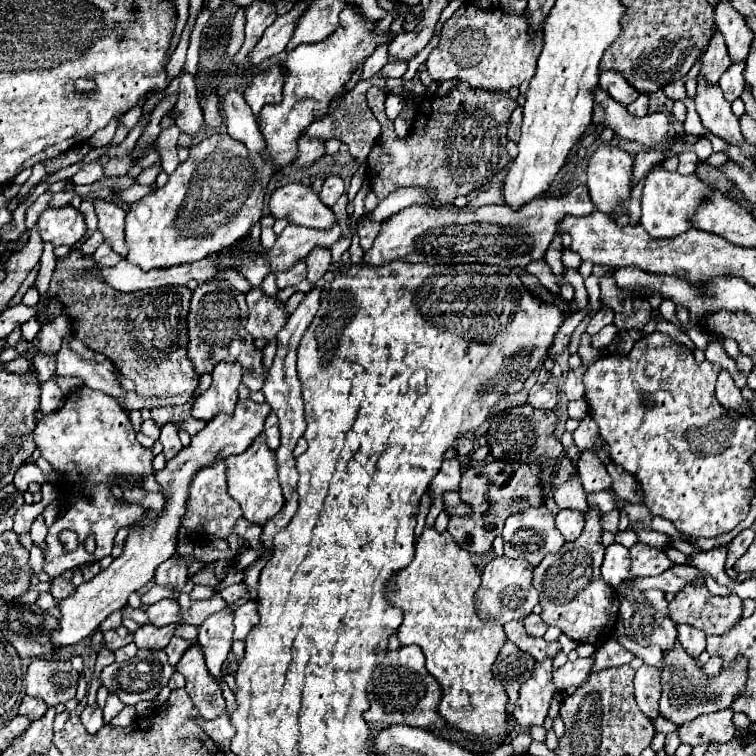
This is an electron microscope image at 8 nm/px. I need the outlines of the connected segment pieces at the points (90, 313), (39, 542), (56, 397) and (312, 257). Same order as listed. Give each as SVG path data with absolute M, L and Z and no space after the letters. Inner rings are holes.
M72 250L64 260L58 262L50 290L66 304L68 318L72 322L74 336L82 340L90 350L96 350L110 358L116 368L136 384L136 394L140 396L174 396L188 390L194 390L198 384L198 376L194 372L192 362L188 360L188 330L186 330L186 314L190 308L190 288L188 286L160 286L156 290L140 290L132 294L120 294L100 282L92 272L82 272L82 268L90 268L94 260L90 256L82 256L80 250Z
M40 516L40 518L36 518L36 522L34 522L31 527L30 534L32 536L32 540L34 540L34 544L36 544L36 546L40 546L42 550L44 550L44 536L46 536L46 532L48 532L48 526L46 526L44 518L42 518L42 516Z
M51 377L41 387L40 408L46 416L60 409L65 402L65 396L56 383L55 377Z
M316 246L316 250L312 250L306 258L304 258L306 266L308 266L308 282L316 284L326 272L328 272L328 266L330 266L330 250L324 250L322 246Z

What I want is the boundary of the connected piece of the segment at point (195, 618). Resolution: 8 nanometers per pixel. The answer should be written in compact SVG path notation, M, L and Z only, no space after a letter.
M180 594L178 602L180 602L180 608L184 612L182 618L194 626L200 626L200 622L204 622L206 616L210 616L226 606L224 600L220 598L220 594L216 594L212 600L202 600L202 602L194 602L194 600L190 600L188 594Z

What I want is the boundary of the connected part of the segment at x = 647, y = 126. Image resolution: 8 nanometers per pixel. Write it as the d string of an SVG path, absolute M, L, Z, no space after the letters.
M594 88L594 126L610 128L620 138L640 142L644 146L656 148L666 142L668 138L668 116L662 112L648 114L644 118L636 118L628 114L626 106L618 104L614 98L610 98L602 88Z

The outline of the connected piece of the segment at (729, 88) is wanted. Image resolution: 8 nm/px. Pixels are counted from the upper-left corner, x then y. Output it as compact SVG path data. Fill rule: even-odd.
M744 62L732 64L720 76L718 86L724 90L724 98L728 98L728 102L734 102L744 92Z

